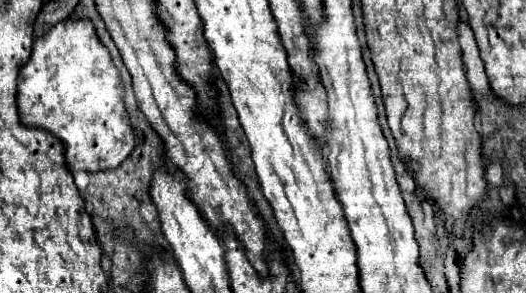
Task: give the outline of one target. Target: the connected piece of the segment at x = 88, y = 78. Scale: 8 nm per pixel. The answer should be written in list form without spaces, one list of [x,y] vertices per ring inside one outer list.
[[[67,21],[55,25],[33,43],[29,61],[17,77],[17,109],[23,127],[45,129],[65,145],[65,163],[71,173],[103,171],[117,167],[133,149],[133,131],[123,105],[121,77],[111,61],[109,51],[99,43],[91,21]]]

